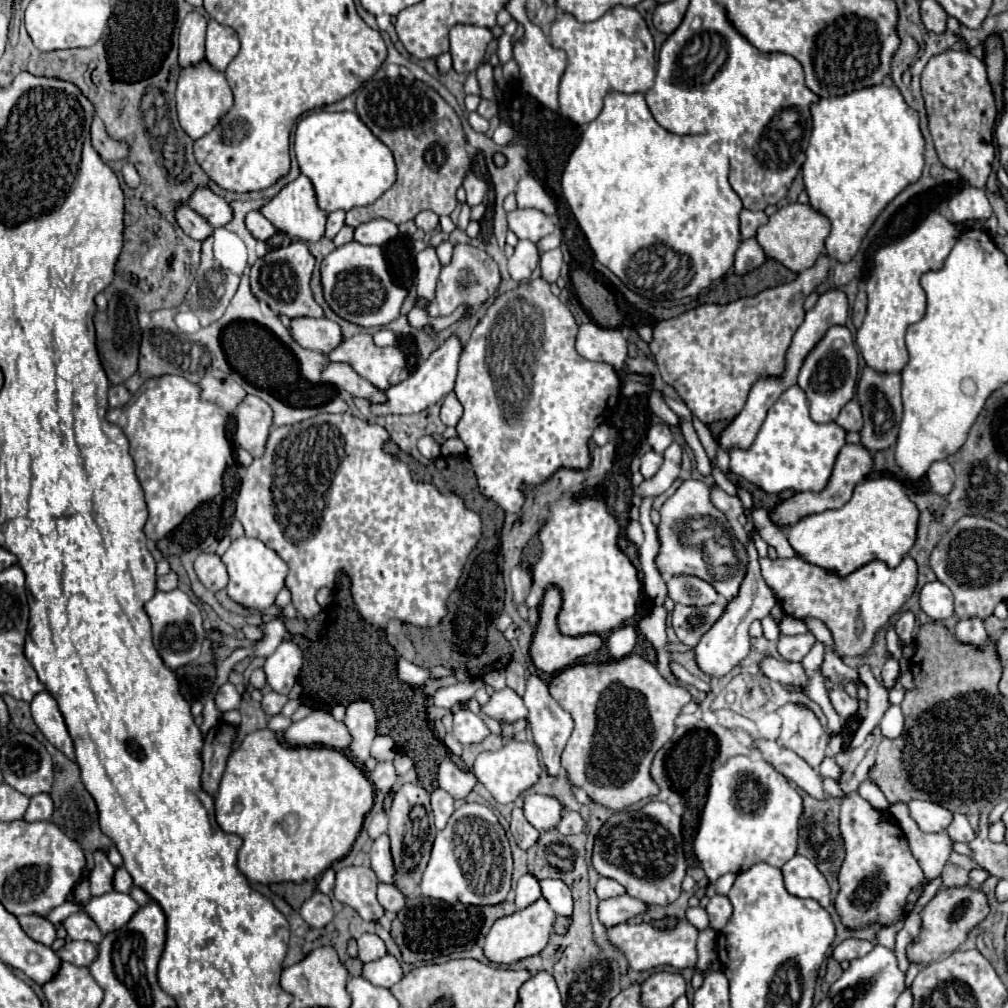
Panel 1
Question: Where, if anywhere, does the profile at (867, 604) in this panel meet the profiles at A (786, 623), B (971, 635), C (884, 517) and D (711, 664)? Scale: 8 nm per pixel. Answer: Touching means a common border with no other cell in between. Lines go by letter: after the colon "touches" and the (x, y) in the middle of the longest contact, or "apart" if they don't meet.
A: touches (793, 617)
B: apart
C: touches (854, 570)
D: touches (765, 582)

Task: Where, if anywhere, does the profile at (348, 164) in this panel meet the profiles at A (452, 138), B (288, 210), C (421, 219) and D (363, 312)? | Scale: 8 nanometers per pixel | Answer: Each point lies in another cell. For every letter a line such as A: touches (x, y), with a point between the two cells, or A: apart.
A: touches (391, 154)
B: touches (314, 193)
C: apart
D: apart

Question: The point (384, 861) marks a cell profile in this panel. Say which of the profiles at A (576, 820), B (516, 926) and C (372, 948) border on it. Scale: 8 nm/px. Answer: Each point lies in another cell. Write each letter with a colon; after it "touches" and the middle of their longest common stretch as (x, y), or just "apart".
A: apart
B: apart
C: apart

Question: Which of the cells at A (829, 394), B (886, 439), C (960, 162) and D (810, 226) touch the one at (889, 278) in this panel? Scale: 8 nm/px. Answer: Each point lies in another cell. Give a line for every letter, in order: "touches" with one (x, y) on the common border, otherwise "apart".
A: touches (857, 349)
B: touches (880, 372)
C: apart
D: apart

